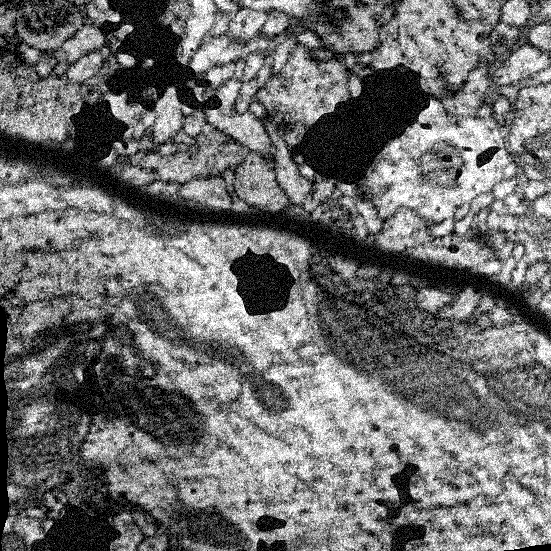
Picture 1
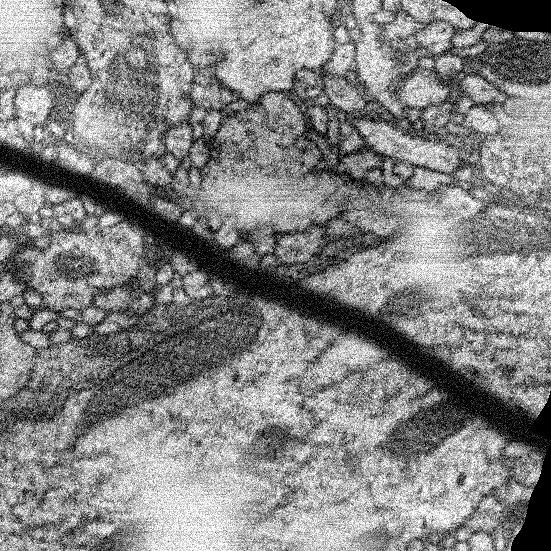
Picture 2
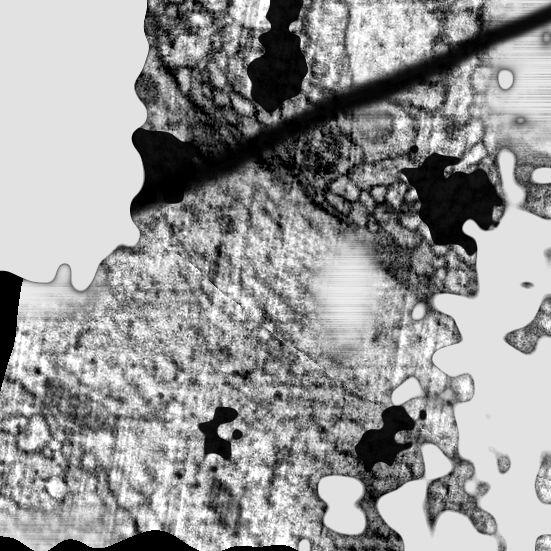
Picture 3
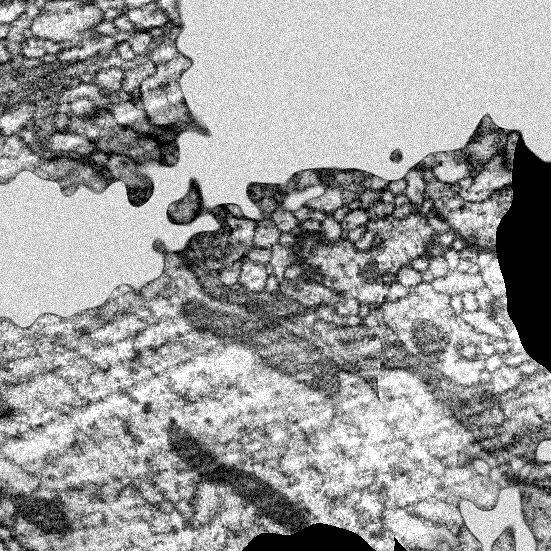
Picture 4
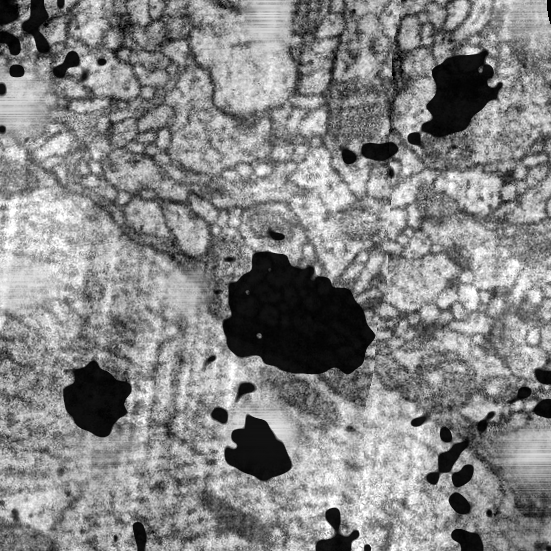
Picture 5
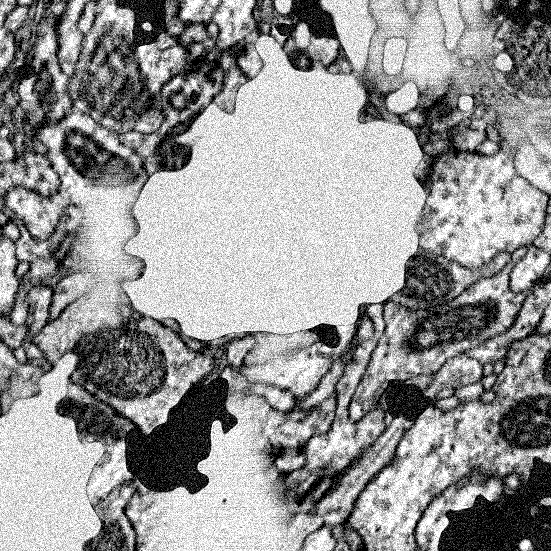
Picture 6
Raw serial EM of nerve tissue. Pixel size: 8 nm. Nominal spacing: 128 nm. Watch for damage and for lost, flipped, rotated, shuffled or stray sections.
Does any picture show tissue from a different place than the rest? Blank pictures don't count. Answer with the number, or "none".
6

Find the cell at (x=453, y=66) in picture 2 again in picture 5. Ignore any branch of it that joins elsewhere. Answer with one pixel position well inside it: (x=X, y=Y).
(x=40, y=87)

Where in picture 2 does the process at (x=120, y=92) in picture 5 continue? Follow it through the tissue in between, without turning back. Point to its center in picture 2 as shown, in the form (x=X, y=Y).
(x=420, y=89)

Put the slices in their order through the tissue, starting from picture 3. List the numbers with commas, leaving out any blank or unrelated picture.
3, 5, 4, 2, 1

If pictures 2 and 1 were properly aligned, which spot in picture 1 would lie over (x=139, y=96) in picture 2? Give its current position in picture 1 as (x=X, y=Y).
(x=434, y=52)

